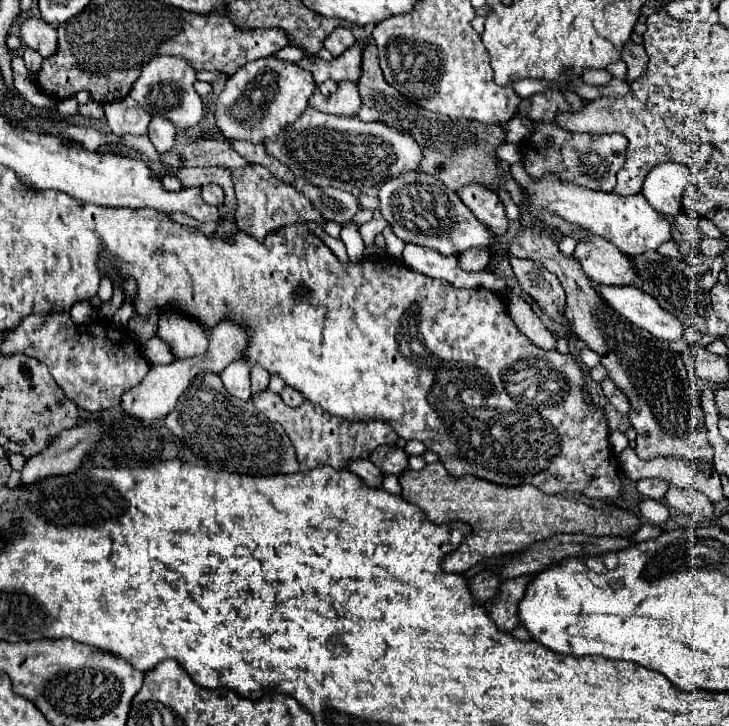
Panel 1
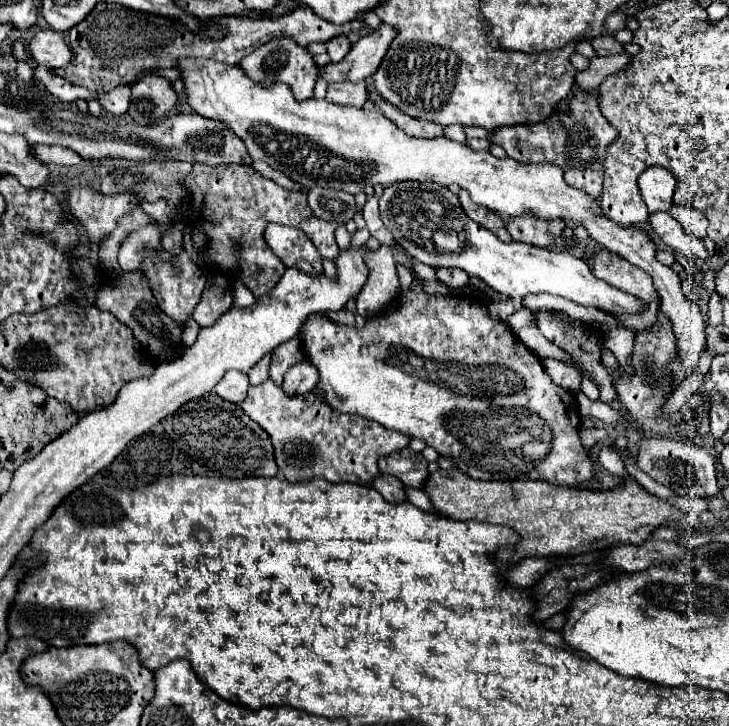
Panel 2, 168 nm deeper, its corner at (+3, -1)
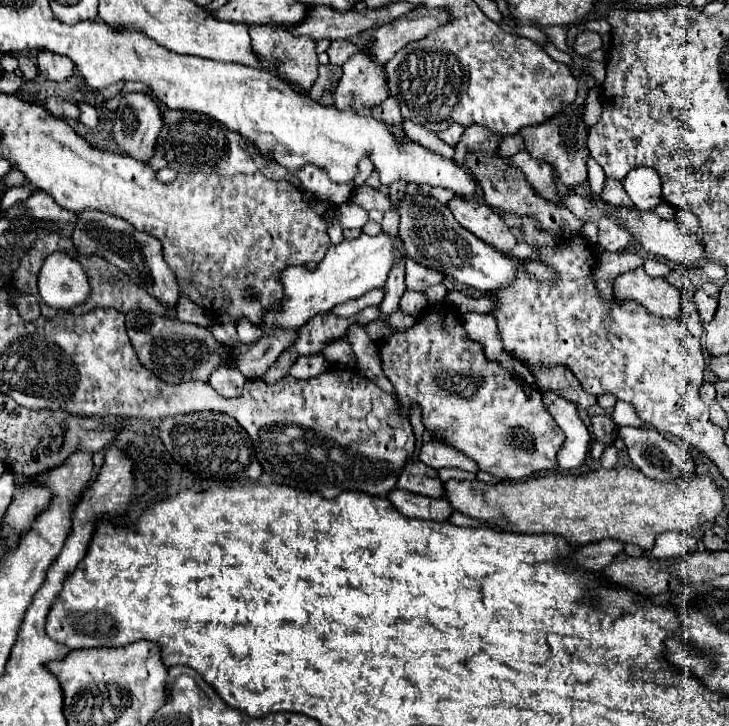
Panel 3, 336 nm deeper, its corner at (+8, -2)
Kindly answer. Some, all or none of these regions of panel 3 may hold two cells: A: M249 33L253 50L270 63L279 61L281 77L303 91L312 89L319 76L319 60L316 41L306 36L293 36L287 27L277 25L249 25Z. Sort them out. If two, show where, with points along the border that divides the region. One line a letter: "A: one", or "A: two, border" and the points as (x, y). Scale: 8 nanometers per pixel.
A: one

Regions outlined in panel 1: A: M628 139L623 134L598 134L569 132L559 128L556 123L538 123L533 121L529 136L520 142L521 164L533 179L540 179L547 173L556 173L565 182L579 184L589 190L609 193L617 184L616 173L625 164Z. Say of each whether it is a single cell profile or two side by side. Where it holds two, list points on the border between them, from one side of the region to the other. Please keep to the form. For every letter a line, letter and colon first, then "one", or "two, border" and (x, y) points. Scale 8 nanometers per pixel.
A: one

